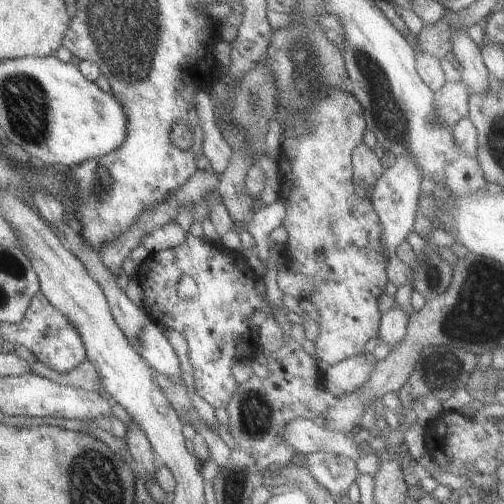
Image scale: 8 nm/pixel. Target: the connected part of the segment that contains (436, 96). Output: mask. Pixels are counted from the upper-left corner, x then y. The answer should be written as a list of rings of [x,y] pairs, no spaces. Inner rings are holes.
[[[463,80],[447,82],[441,88],[433,91],[433,124],[445,130],[466,116],[469,89]]]

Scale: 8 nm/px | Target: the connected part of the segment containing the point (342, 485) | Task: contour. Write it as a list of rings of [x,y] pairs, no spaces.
[[[313,451],[302,455],[299,460],[303,462],[305,472],[334,499],[345,496],[349,484],[358,474],[353,458],[343,454]]]

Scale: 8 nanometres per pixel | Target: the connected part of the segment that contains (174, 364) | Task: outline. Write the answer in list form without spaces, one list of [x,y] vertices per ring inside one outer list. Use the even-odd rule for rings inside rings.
[[[149,321],[137,336],[139,356],[157,374],[181,378],[179,361],[167,339],[161,334],[163,326]]]

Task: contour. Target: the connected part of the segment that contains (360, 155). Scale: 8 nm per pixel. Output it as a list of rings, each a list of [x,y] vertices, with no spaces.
[[[361,142],[353,148],[350,160],[353,182],[369,192],[377,182],[377,178],[381,176],[381,172],[383,172],[379,158],[375,156],[371,148],[367,148]]]

